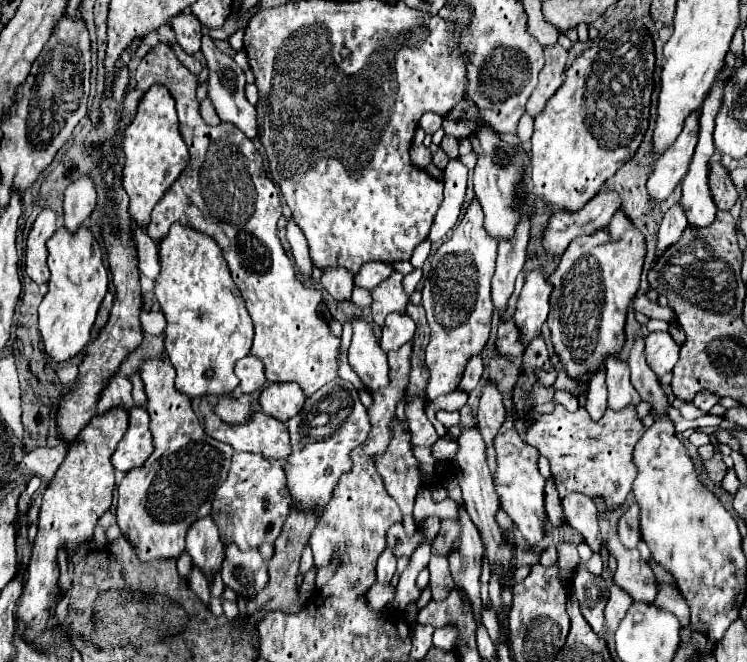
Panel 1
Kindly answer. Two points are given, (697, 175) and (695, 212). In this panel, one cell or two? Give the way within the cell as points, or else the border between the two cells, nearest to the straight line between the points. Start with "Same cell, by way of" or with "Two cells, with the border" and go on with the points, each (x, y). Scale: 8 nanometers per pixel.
Same cell, by way of (693, 197)

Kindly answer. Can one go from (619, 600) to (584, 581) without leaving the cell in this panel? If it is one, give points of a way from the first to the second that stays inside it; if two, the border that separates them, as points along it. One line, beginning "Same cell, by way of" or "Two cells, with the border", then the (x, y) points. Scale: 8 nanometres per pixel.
Two cells, with the border (606, 632), (604, 610), (607, 606), (610, 583)

